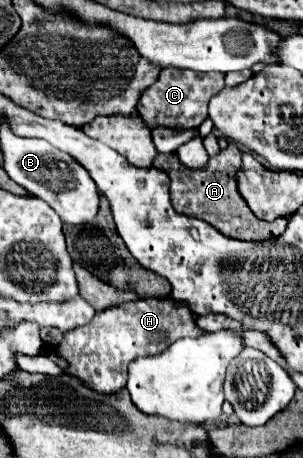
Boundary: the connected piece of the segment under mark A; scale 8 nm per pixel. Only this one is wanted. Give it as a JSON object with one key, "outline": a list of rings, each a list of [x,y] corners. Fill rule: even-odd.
{"outline":[[[230,144],[226,150],[220,152],[220,156],[210,158],[208,164],[198,170],[186,168],[176,154],[158,154],[154,166],[170,174],[172,180],[170,196],[176,212],[208,222],[228,238],[236,238],[236,240],[278,238],[286,230],[286,218],[278,218],[276,222],[260,222],[260,218],[252,214],[252,210],[236,190],[236,174],[240,170],[240,158],[242,158],[242,150]]]}

